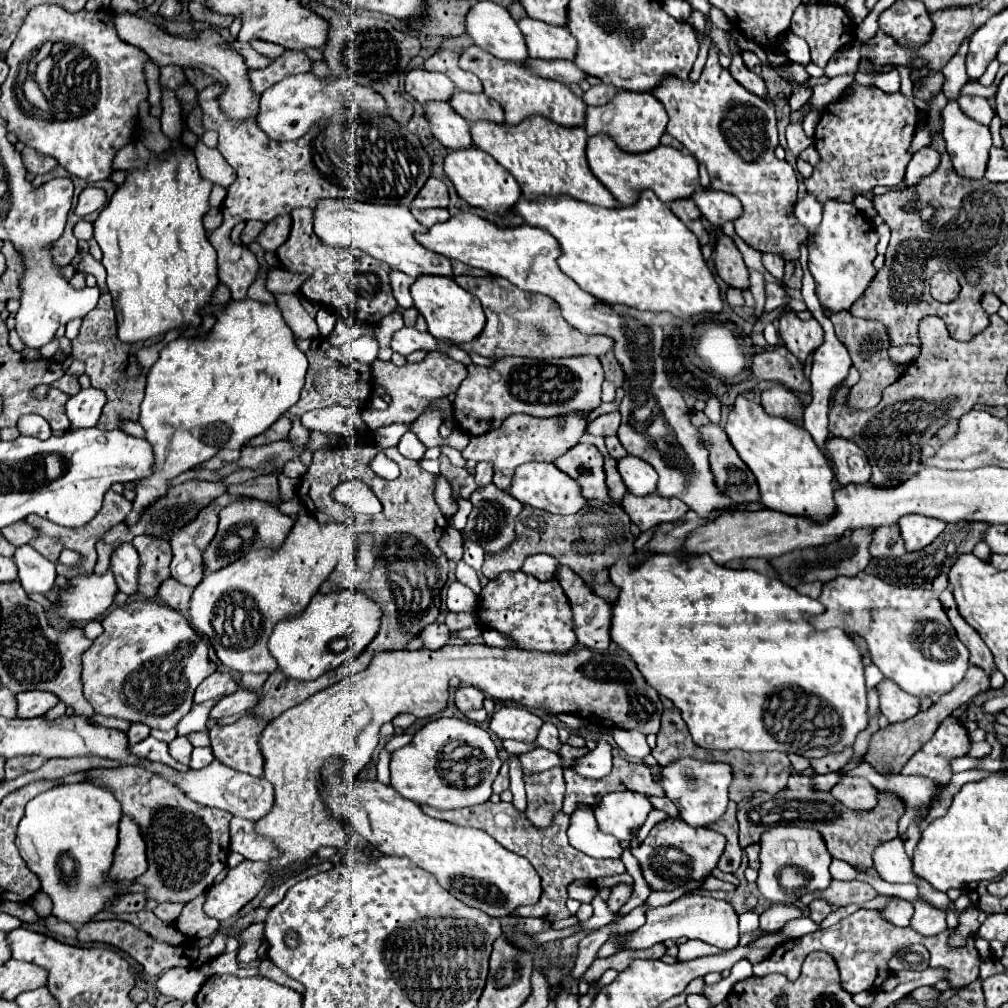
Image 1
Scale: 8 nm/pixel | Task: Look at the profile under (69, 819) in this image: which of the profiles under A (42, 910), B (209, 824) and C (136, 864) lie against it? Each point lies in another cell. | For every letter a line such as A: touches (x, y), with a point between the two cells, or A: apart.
A: touches (48, 898)
B: touches (109, 791)
C: touches (115, 850)

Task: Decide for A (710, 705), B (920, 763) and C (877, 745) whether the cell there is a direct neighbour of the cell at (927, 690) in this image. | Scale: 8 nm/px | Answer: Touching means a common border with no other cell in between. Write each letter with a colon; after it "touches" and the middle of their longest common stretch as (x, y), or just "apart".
A: touches (827, 628)
B: apart
C: touches (953, 687)

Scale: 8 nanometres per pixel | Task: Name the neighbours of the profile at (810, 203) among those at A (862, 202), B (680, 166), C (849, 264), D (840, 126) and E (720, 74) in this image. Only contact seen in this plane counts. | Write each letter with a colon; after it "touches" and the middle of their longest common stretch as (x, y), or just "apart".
A: apart
B: apart
C: touches (819, 222)
D: touches (816, 197)
E: touches (798, 219)

